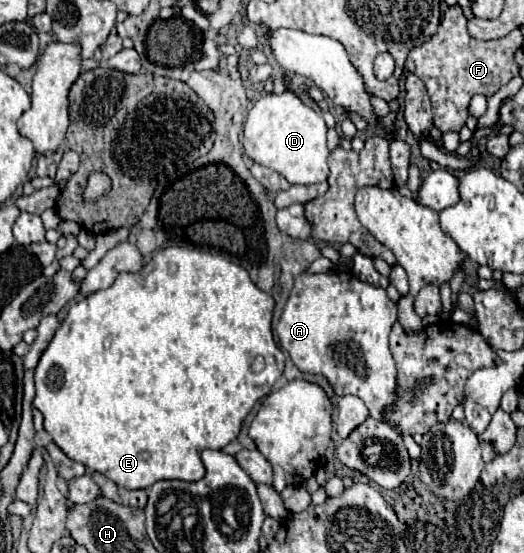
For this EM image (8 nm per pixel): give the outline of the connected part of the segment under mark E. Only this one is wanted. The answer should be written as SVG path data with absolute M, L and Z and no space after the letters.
M171 246L153 254L153 258L135 274L119 274L111 288L99 290L75 302L69 308L69 314L57 328L51 344L43 352L37 368L35 368L35 400L33 406L45 418L45 430L53 436L53 442L75 462L83 464L87 472L107 474L121 488L151 488L159 480L185 480L197 482L205 476L205 466L201 462L201 452L205 448L223 448L233 442L241 430L243 420L251 412L257 400L271 392L275 380L283 374L285 356L277 348L271 334L271 318L273 318L275 300L261 292L249 278L249 273L240 261L230 256L211 254L197 248L181 248Z

